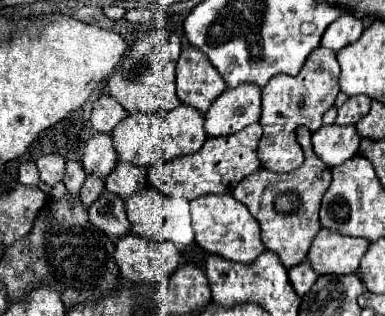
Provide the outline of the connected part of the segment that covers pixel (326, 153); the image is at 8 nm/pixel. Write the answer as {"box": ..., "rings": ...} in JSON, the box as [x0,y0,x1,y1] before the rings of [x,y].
{"box":[311,125,359,167],"rings":[[[353,125],[321,127],[311,137],[311,143],[313,143],[313,151],[317,153],[317,157],[323,159],[323,163],[327,163],[329,167],[335,167],[351,159],[359,149],[359,137],[355,137]]]}

